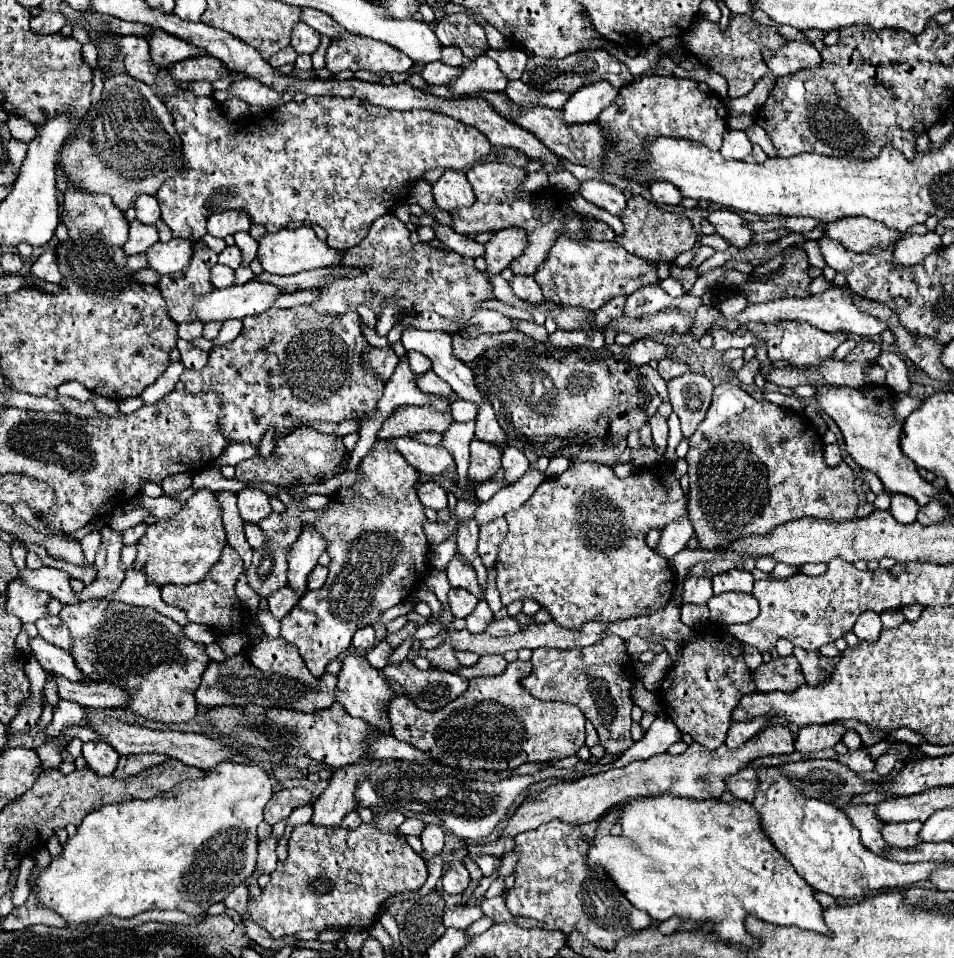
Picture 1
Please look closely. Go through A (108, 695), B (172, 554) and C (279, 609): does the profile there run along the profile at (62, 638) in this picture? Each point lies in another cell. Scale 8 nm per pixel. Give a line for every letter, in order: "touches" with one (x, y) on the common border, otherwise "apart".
A: apart
B: apart
C: apart

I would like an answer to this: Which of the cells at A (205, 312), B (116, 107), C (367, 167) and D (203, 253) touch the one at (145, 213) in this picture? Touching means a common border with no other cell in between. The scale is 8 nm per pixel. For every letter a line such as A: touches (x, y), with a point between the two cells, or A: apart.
A: apart
B: touches (141, 195)
C: touches (158, 205)
D: apart

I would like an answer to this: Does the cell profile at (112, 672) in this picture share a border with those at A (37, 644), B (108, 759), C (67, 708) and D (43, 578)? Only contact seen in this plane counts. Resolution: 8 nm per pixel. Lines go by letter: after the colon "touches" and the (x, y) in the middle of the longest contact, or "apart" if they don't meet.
A: touches (78, 667)
B: apart
C: apart
D: touches (71, 603)

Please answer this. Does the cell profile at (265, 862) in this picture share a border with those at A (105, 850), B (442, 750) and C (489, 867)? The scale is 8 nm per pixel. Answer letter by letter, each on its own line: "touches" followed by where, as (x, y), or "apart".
A: touches (255, 860)
B: apart
C: apart

